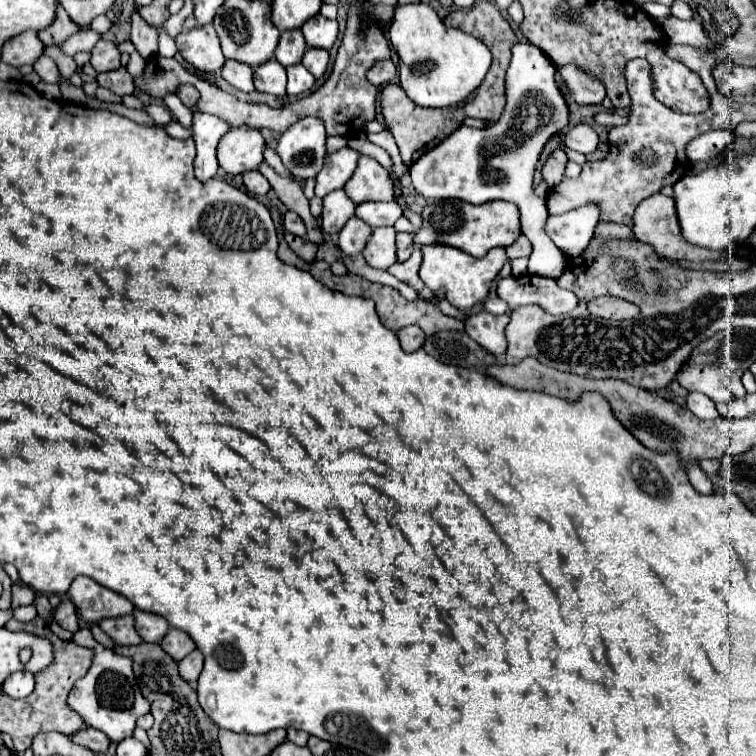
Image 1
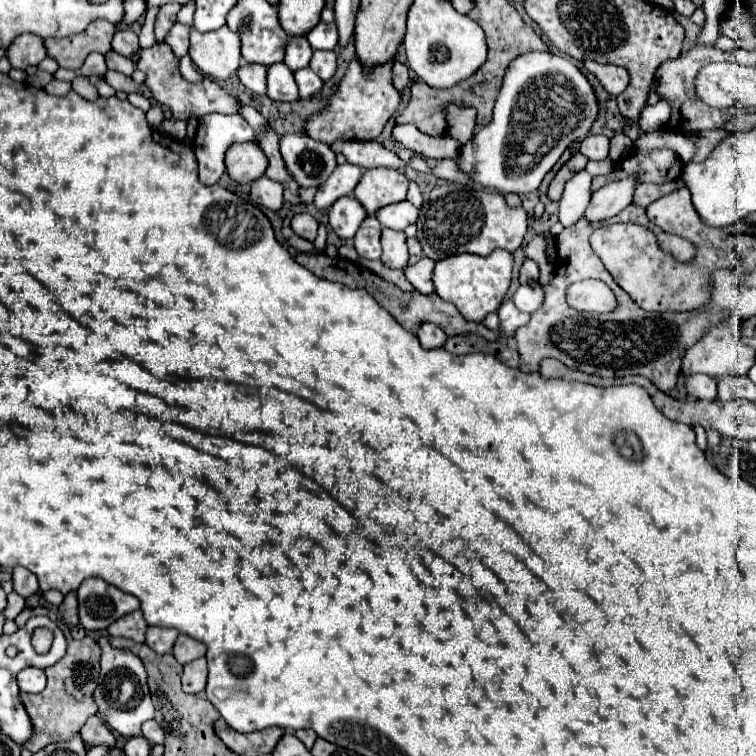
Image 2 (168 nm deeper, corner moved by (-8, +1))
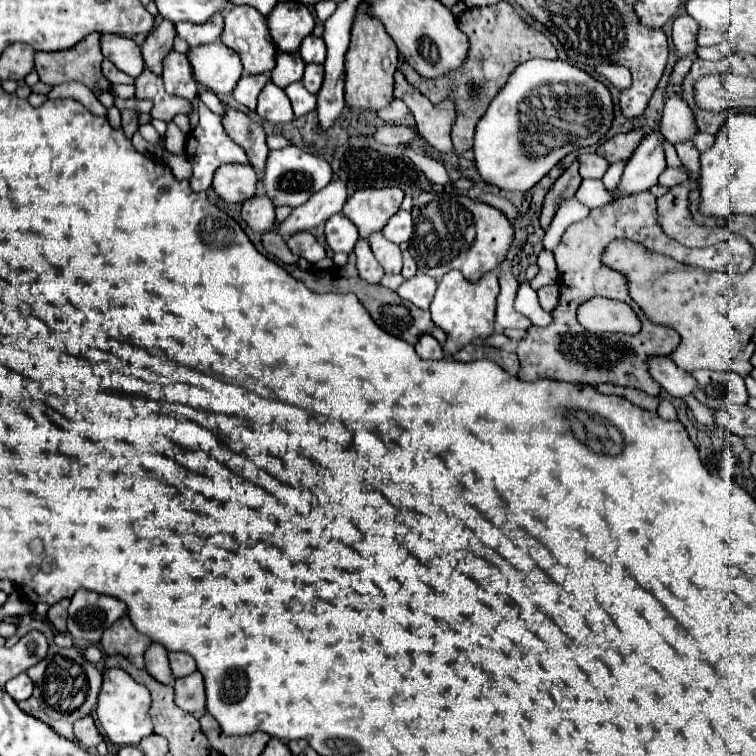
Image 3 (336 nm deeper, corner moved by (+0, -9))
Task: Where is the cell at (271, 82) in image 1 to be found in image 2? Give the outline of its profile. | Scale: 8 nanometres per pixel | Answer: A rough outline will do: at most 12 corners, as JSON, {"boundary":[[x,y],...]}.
{"boundary":[[285,63],[267,69],[267,95],[285,103],[299,99]]}

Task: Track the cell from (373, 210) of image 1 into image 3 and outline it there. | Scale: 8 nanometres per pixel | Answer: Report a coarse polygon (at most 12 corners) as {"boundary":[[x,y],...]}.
{"boundary":[[397,211],[381,231],[391,243],[409,241],[413,219]]}

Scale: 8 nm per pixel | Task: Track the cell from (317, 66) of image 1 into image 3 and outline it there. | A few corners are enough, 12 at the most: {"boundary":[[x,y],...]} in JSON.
{"boundary":[[309,63],[303,81],[307,91],[319,93],[323,65]]}

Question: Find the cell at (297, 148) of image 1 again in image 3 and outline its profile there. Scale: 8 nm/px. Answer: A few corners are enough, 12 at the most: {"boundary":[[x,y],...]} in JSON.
{"boundary":[[295,147],[271,151],[263,189],[297,207],[333,177],[325,159]]}

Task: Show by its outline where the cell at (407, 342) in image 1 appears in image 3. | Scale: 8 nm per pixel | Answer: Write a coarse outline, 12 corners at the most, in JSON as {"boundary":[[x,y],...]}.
{"boundary":[[431,335],[415,345],[421,359],[443,359],[441,345]]}

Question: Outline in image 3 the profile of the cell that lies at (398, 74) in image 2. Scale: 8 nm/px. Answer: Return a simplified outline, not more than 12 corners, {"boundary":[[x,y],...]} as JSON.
{"boundary":[[395,73],[395,97],[413,113],[423,139],[453,153],[455,105],[433,105],[403,73]]}

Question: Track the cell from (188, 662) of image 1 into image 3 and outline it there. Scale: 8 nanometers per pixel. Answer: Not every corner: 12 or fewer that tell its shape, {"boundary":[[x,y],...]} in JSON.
{"boundary":[[203,675],[175,679],[175,703],[187,713],[205,711]]}

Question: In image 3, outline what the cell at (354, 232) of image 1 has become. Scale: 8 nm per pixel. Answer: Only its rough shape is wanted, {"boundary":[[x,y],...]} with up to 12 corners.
{"boundary":[[367,239],[357,241],[357,271],[367,283],[379,283],[385,271]]}

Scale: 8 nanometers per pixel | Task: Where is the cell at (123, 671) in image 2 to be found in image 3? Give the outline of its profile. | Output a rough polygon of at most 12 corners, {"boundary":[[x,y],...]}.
{"boundary":[[105,669],[97,719],[115,745],[153,733],[149,691]]}

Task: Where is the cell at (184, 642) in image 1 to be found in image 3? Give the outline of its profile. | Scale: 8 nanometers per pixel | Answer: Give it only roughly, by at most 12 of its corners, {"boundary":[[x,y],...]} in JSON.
{"boundary":[[171,651],[169,663],[175,677],[195,671],[189,653]]}

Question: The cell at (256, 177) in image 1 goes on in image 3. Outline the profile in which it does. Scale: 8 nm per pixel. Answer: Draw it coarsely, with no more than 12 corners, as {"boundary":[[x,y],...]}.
{"boundary":[[265,195],[243,203],[241,217],[265,233],[275,221],[275,205]]}

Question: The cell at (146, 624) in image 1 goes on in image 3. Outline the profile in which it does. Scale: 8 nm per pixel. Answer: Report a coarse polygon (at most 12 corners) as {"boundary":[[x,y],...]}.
{"boundary":[[151,643],[145,651],[147,671],[161,683],[173,683],[167,649]]}

